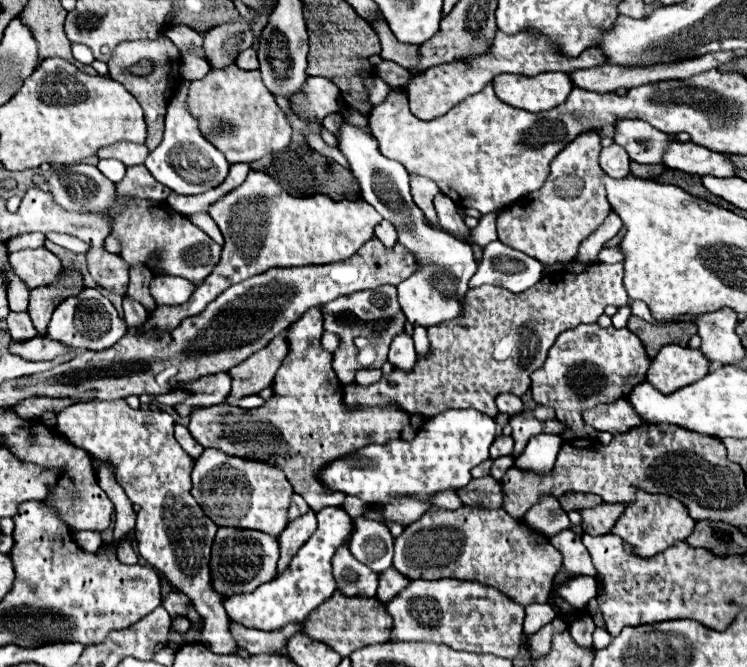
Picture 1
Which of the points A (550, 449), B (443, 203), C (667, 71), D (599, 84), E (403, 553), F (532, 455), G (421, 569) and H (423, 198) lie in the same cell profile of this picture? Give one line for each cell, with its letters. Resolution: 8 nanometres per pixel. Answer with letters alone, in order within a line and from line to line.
A F
B
C D
E G
H

